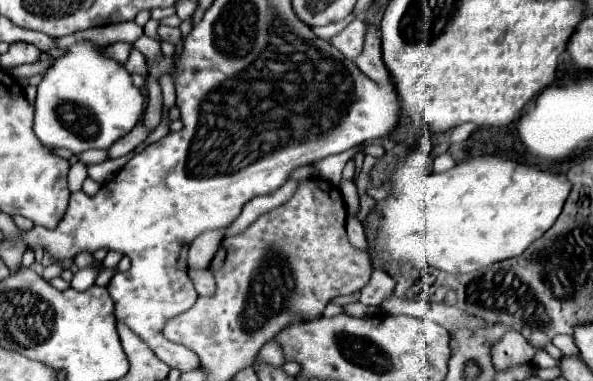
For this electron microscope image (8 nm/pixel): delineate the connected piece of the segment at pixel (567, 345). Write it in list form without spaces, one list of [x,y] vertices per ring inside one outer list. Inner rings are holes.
[[[559,334],[559,336],[553,338],[553,344],[555,344],[563,354],[577,354],[577,346],[575,346],[575,342],[573,342],[573,336],[563,336],[563,334]]]

